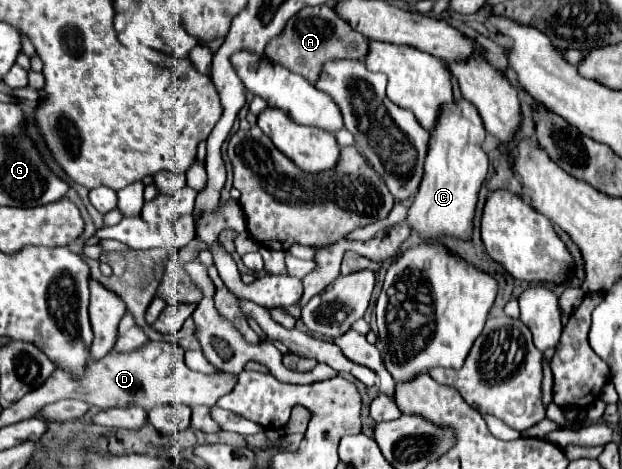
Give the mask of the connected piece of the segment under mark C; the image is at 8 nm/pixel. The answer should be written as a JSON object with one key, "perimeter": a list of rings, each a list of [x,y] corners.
{"perimeter":[[[454,99],[454,103],[440,105],[436,127],[430,133],[424,179],[406,217],[408,225],[416,229],[422,239],[430,241],[442,235],[470,239],[478,191],[488,169],[488,155],[482,149],[484,139],[486,129],[482,117],[468,99]]]}

